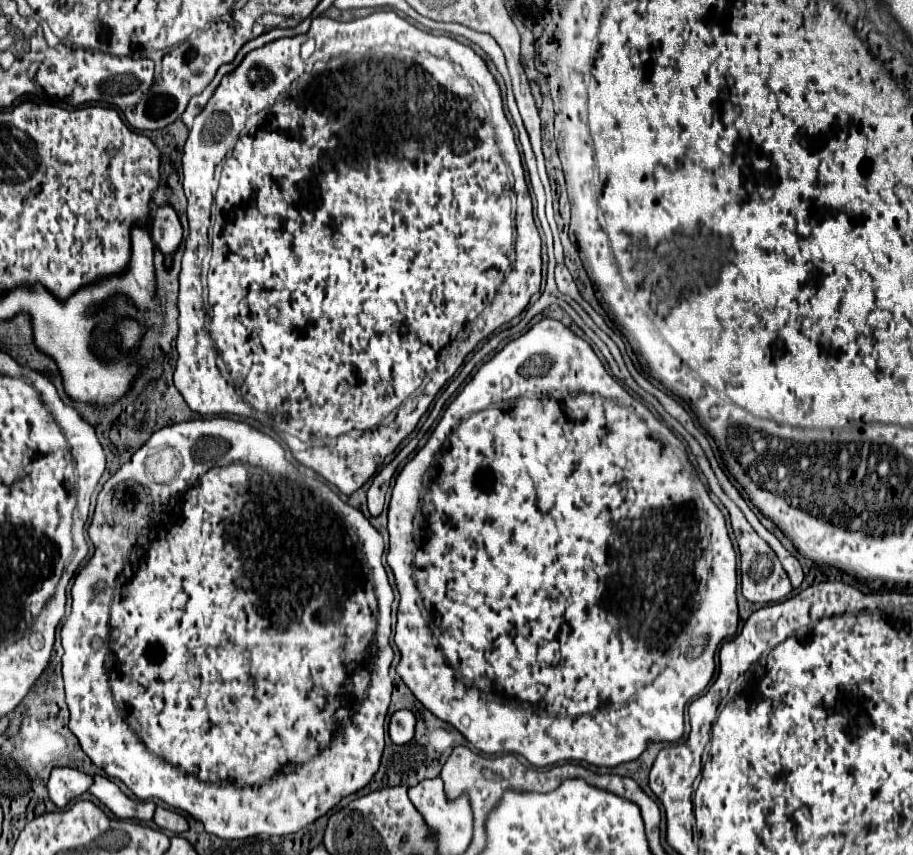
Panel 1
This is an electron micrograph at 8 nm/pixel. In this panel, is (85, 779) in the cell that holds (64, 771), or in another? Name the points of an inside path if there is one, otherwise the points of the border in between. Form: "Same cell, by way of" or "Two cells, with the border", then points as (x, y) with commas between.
Same cell, by way of (73, 777)

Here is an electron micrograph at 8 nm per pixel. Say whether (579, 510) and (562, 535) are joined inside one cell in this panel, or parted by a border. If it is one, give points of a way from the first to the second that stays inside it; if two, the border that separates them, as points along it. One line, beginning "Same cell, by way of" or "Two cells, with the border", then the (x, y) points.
Same cell, by way of (569, 521)

